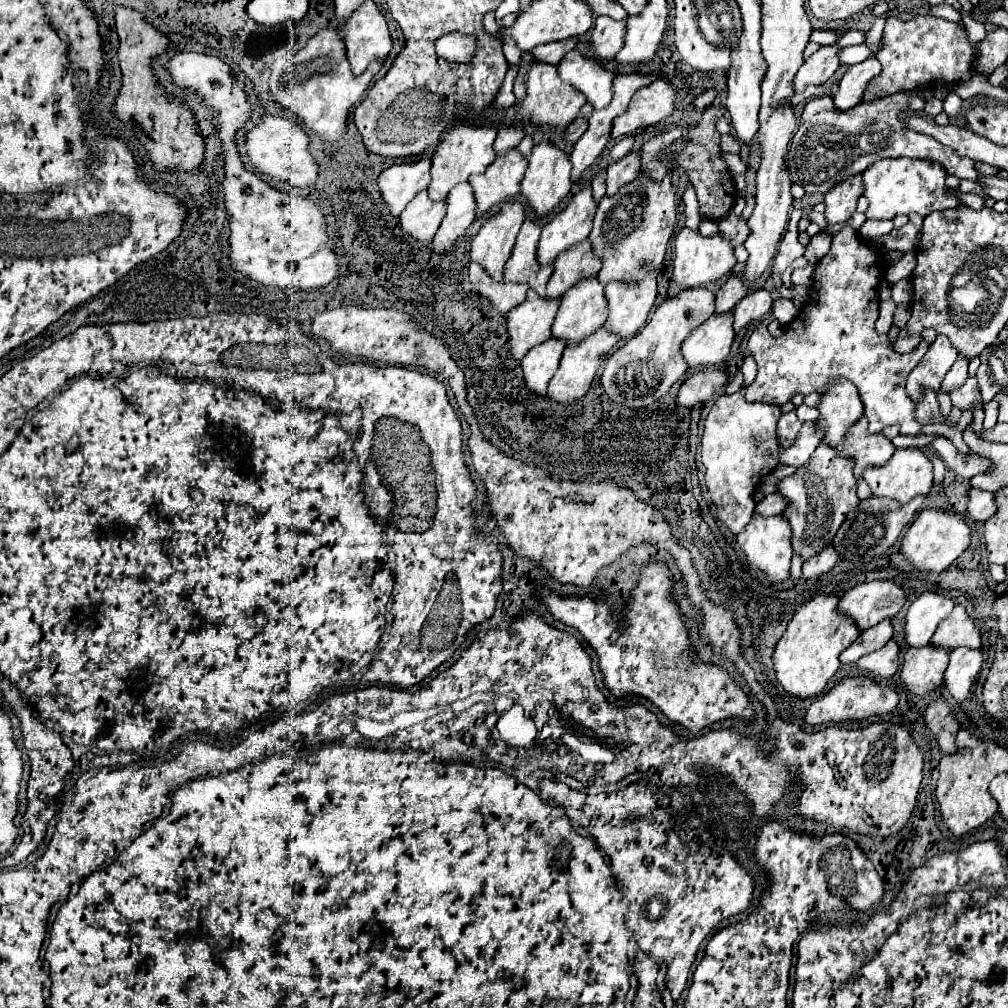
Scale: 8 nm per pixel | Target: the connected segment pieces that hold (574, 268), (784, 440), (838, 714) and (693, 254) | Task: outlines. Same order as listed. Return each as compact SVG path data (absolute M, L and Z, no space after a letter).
M581 242L581 246L573 246L553 262L555 272L547 284L547 298L559 300L569 288L579 284L581 280L587 280L591 276L597 276L601 270L601 262L597 262L597 256L591 250L589 242Z
M795 412L783 414L783 416L779 418L779 424L777 424L779 444L781 444L783 448L789 448L789 446L797 440L799 430L801 430L801 420L795 416Z
M857 676L857 678L845 678L837 686L833 686L829 692L823 696L817 696L815 702L809 706L805 714L805 722L809 726L819 726L819 724L841 724L841 722L863 722L863 720L873 720L883 714L891 714L897 706L899 698L889 686L881 686L869 678Z
M683 228L675 238L673 280L679 282L683 288L697 288L697 286L705 286L709 282L715 282L721 276L729 274L733 264L735 264L733 248L719 234L713 238L703 238L703 236L699 236L699 232L695 232L691 228Z

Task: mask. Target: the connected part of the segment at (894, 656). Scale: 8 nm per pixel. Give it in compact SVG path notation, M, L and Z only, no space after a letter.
M889 640L881 650L867 654L855 662L855 666L861 672L869 674L875 680L893 676L897 672L897 664L899 664L899 646L895 644L895 640Z

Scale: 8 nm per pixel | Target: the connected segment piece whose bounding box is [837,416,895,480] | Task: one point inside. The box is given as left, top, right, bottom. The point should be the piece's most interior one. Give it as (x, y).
(866, 450)

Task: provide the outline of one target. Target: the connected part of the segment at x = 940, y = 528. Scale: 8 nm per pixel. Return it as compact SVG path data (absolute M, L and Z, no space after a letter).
M931 508L931 510L923 510L913 520L913 524L909 526L907 534L901 540L899 552L905 556L905 560L909 560L909 564L915 570L927 572L927 574L931 572L941 574L965 552L967 546L969 546L969 526L963 522L963 518L949 510Z

